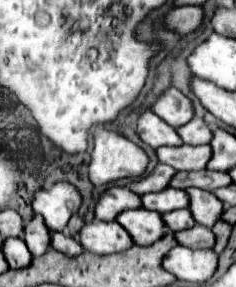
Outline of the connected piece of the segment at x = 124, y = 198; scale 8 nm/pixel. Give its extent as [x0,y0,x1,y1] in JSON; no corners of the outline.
[94,186,142,220]

